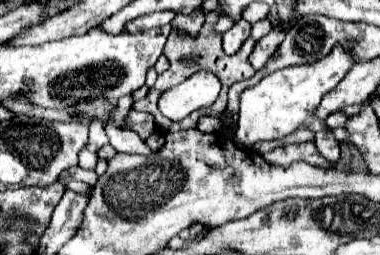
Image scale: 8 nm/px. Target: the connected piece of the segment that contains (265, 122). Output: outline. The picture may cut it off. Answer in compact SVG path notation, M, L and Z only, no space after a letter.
M336 46L326 58L318 60L318 64L284 68L282 72L274 72L262 78L256 86L246 88L240 94L238 128L234 134L234 142L240 148L252 148L252 144L262 140L284 138L286 134L294 132L300 124L310 124L312 132L328 130L328 126L322 120L314 120L314 108L318 106L318 100L322 100L322 96L330 92L342 80L342 76L346 76L346 72L352 66L354 66L354 60L350 52Z

